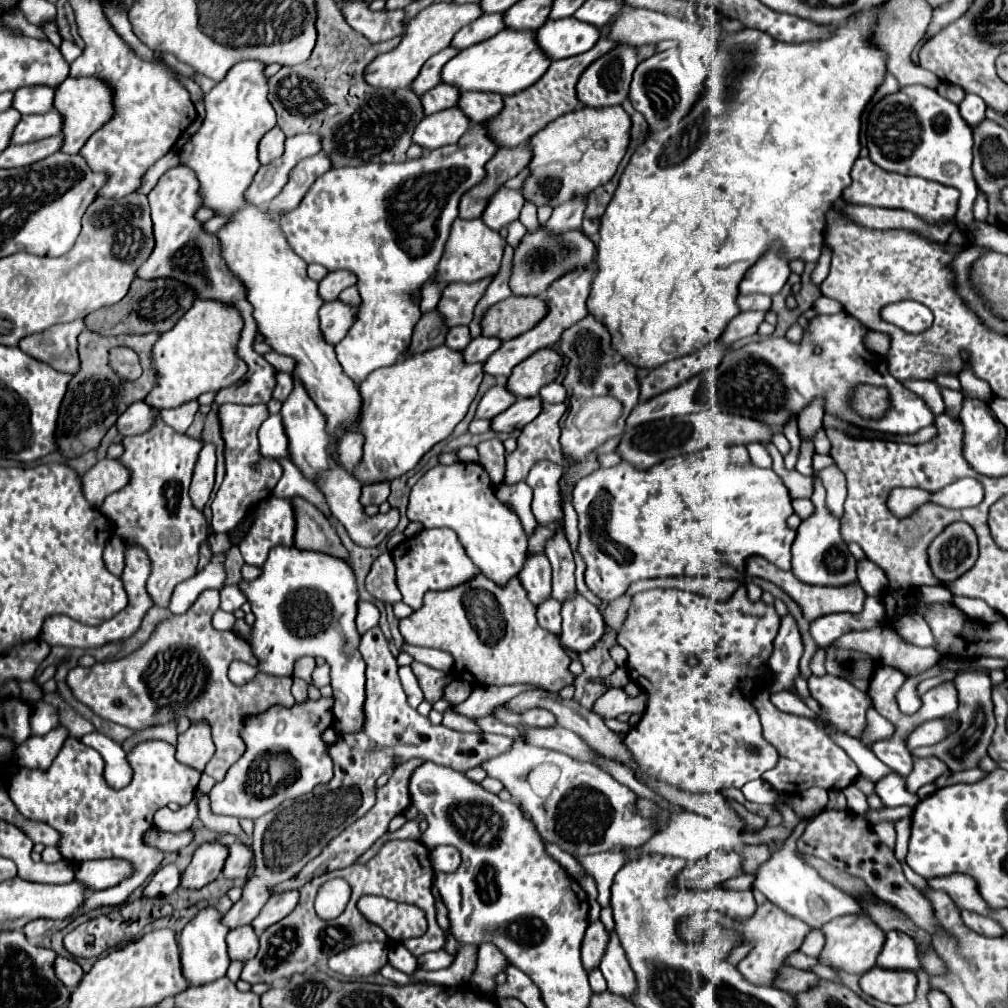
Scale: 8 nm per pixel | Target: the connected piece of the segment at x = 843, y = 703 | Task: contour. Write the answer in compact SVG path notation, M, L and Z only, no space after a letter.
M829 673L823 677L811 675L807 683L810 694L825 709L825 719L847 735L859 737L865 729L865 713L873 707L869 693Z

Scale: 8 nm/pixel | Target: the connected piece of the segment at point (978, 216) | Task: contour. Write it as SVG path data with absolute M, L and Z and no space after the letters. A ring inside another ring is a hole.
M977 189L977 199L975 199L975 205L973 205L973 217L975 217L975 221L987 219L987 197L983 195L981 189Z

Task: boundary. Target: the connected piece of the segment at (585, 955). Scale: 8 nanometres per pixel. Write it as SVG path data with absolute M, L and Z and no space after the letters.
M589 923L585 939L583 939L583 951L581 951L581 961L587 973L599 967L599 961L603 959L603 953L607 949L607 937L609 933L605 931L603 923Z

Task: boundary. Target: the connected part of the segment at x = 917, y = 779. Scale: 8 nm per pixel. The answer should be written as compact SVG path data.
M917 757L917 759L913 759L913 771L905 777L907 791L917 793L919 787L933 783L943 773L947 773L947 767L937 757Z

